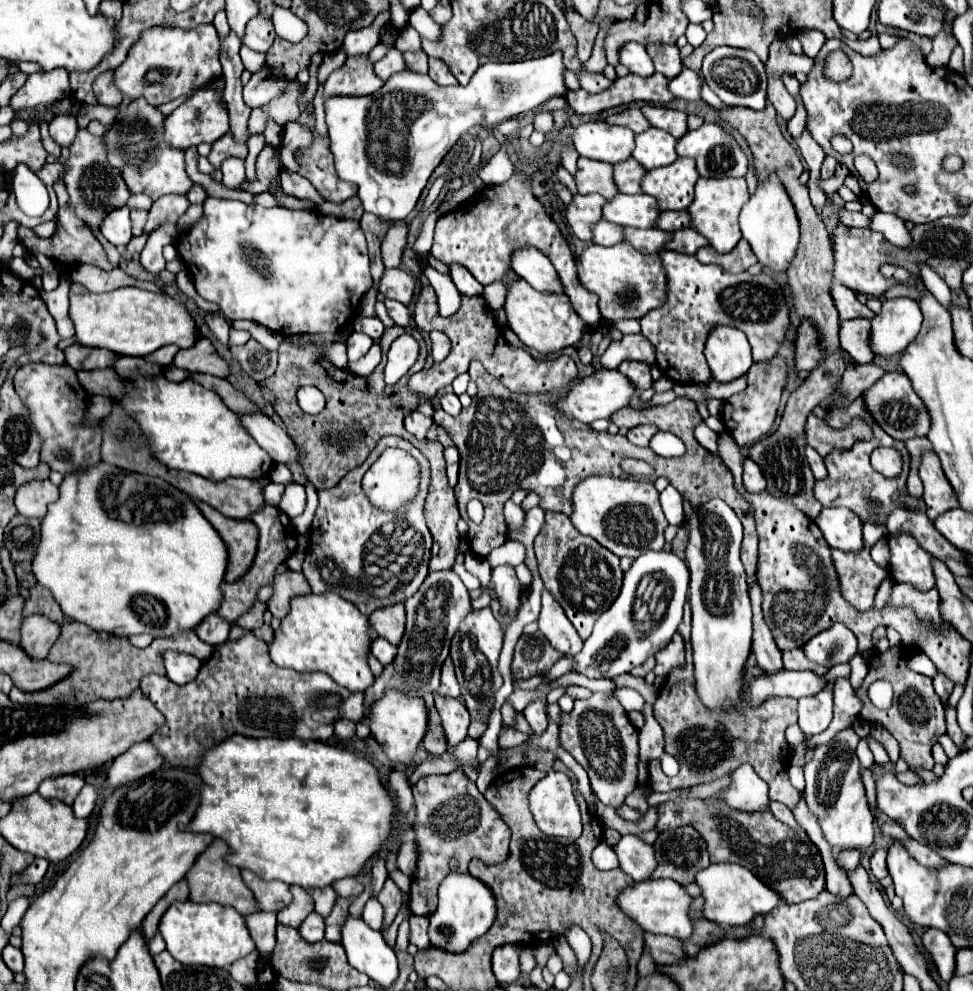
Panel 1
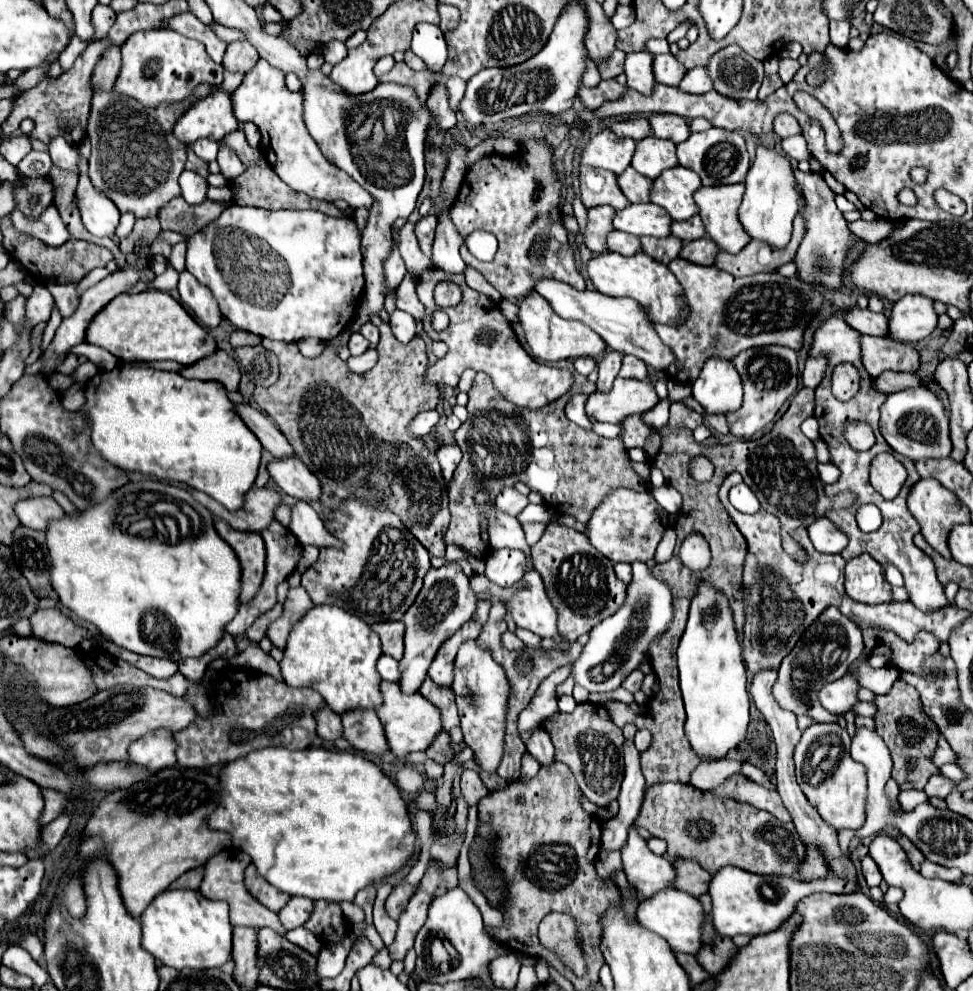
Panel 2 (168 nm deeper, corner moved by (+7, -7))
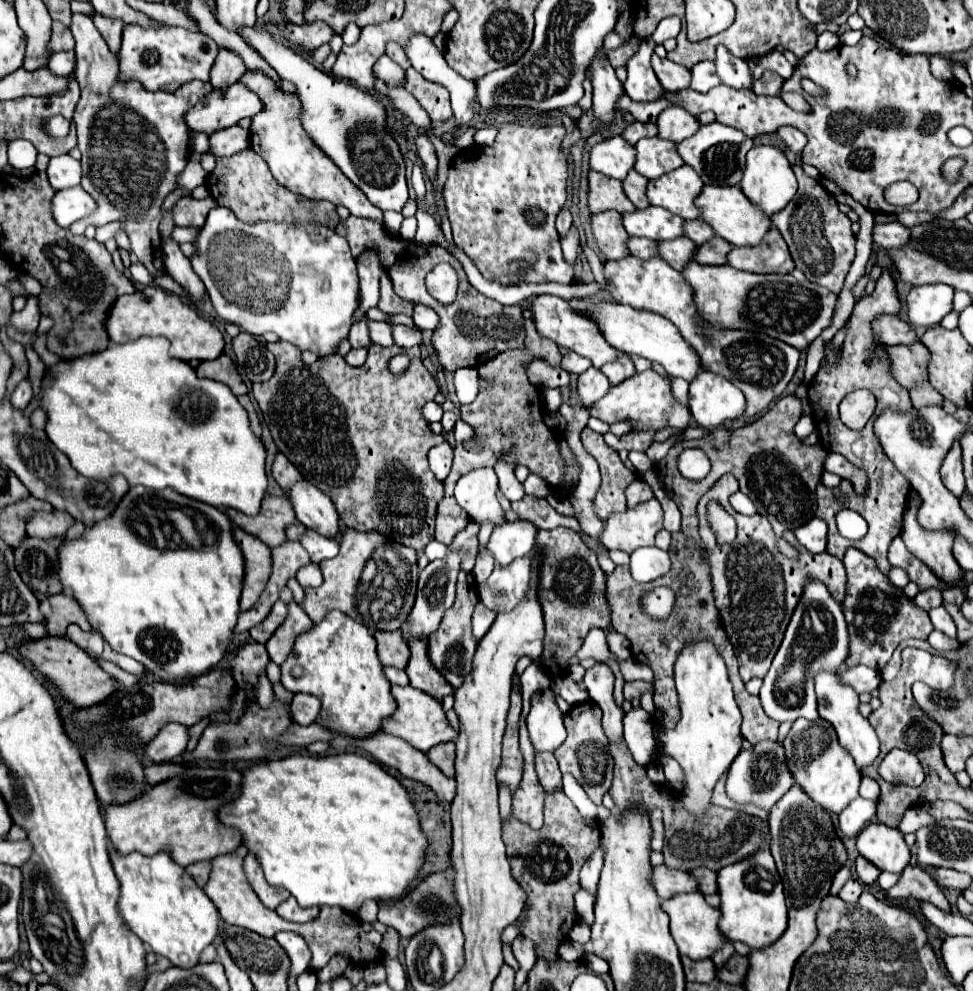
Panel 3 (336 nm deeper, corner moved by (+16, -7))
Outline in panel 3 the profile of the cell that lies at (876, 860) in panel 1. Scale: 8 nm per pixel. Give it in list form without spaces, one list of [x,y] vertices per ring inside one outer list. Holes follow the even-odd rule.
[[[864,856],[856,858],[856,872],[858,872],[858,876],[860,876],[860,880],[864,884],[874,884],[878,880],[878,876],[882,874],[882,870],[872,866]]]

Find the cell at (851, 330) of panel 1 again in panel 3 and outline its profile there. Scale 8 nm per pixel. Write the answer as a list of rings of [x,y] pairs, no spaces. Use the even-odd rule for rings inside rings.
[[[918,342],[908,346],[888,346],[886,348],[890,356],[890,372],[892,376],[906,388],[912,390],[916,384],[922,384],[928,380],[928,360],[930,350]]]

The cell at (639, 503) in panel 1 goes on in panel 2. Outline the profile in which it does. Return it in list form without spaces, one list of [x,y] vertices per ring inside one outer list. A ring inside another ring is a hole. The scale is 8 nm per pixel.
[[[617,488],[609,492],[593,510],[587,522],[587,540],[611,562],[647,562],[655,556],[655,548],[669,524],[669,514],[655,502],[651,492],[633,492]]]

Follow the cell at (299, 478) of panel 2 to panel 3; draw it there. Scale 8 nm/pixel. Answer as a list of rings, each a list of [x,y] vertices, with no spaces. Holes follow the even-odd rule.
[[[298,482],[292,486],[288,496],[294,504],[298,520],[306,528],[330,540],[340,534],[340,516],[334,508],[334,502],[324,492],[314,488],[314,484]]]

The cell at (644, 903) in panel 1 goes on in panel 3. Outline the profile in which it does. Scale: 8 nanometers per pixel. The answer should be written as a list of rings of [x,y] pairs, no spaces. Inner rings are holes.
[[[700,892],[678,894],[664,902],[664,910],[670,916],[670,932],[672,932],[674,942],[682,956],[688,956],[692,960],[704,960],[704,958],[710,958],[714,952],[718,952],[726,944],[728,938],[724,938],[724,934],[718,928],[720,910],[706,904],[706,900]]]

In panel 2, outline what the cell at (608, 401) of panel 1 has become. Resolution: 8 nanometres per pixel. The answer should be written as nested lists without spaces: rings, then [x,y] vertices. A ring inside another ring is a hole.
[[[615,378],[609,392],[593,392],[585,402],[585,412],[595,422],[619,424],[629,414],[643,414],[659,402],[659,396],[649,382]]]

